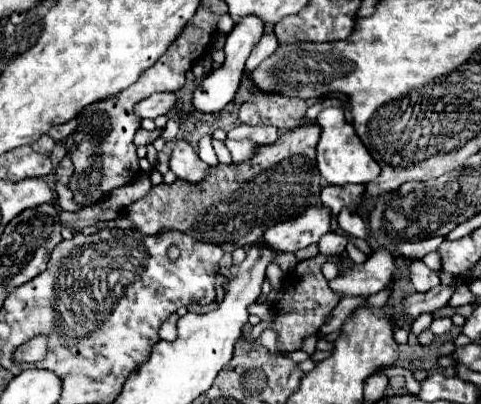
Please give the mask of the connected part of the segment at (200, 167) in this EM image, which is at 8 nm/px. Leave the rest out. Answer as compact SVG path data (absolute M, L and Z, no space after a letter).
M176 141L176 149L170 155L170 171L174 171L178 179L196 183L204 179L208 169L210 167L196 155L188 141Z

